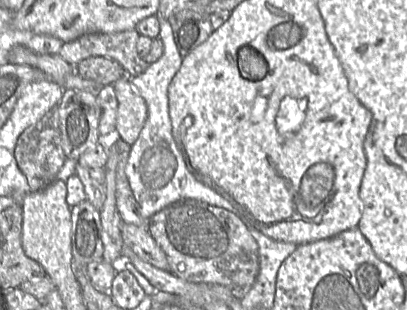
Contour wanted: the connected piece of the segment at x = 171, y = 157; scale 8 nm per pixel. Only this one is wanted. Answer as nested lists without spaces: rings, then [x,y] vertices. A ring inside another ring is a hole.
[[[160,18],[159,21],[159,37],[163,43],[163,55],[157,62],[150,64],[144,73],[130,78],[132,86],[147,105],[147,119],[139,137],[130,146],[125,166],[125,175],[136,200],[138,214],[142,219],[149,220],[158,211],[182,199],[202,201],[234,213],[234,208],[229,201],[213,189],[202,184],[187,170],[172,136],[172,124],[168,107],[168,87],[180,69],[183,57],[180,55],[174,41],[169,20]]]

